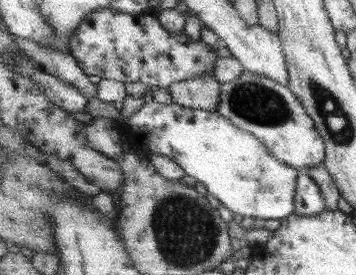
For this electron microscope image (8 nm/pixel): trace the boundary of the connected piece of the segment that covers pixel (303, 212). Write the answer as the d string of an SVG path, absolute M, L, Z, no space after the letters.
M310 169L299 170L297 186L296 215L299 217L314 217L327 209L326 199L322 195L320 186L310 175Z

